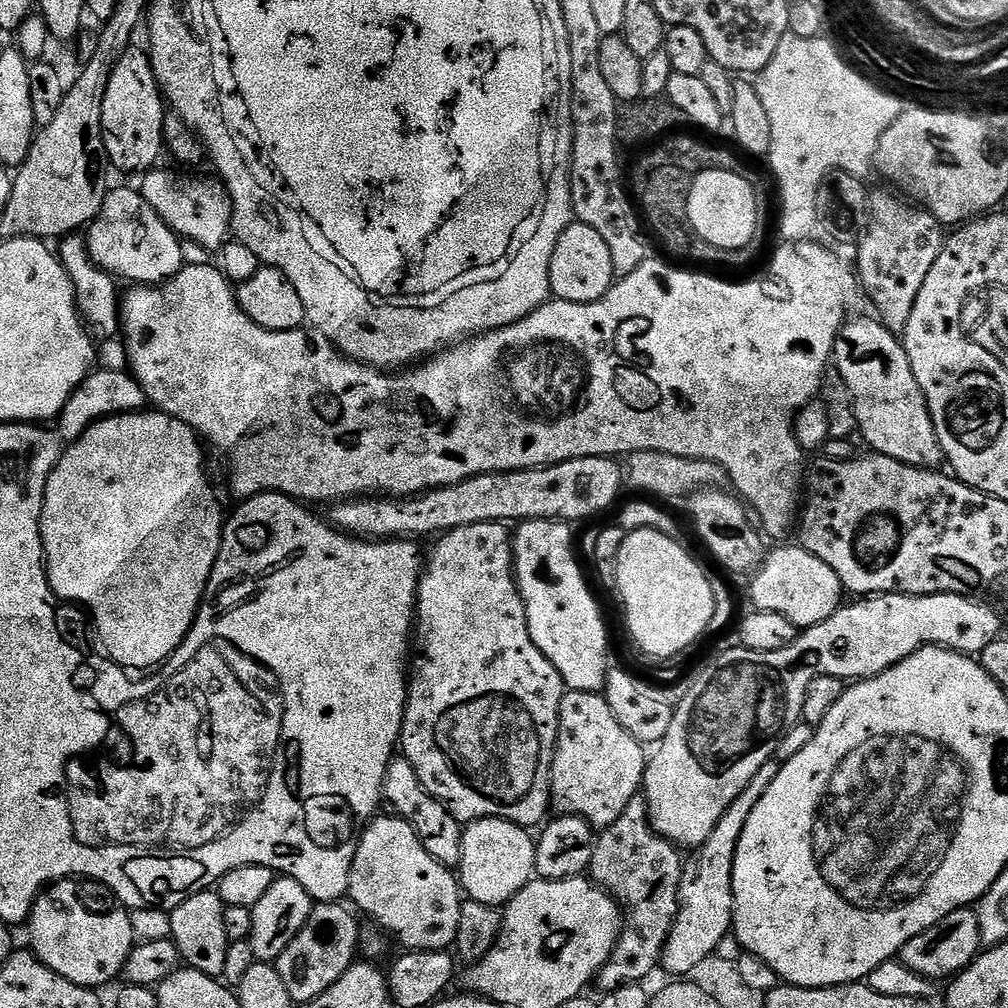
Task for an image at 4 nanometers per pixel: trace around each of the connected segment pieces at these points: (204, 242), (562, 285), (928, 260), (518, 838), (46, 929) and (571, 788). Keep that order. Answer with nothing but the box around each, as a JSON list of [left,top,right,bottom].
[[140,166,232,252],[550,222,617,304],[854,196,946,334],[458,820,537,906],[26,878,138,990],[551,691,645,830]]

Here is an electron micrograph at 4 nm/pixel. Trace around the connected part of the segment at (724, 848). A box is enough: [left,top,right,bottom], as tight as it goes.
[662,838,738,978]

